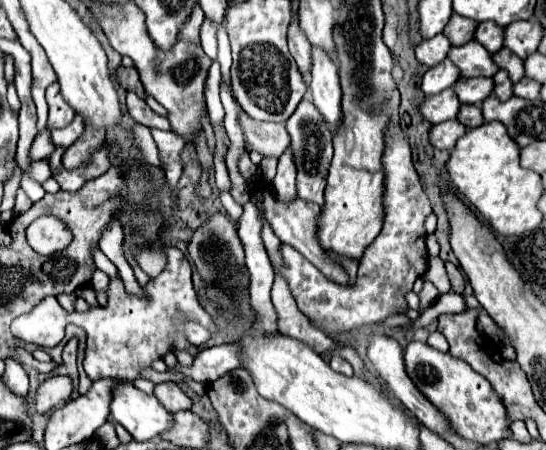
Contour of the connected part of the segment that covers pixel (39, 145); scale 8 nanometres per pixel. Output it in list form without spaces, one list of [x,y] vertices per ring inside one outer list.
[[[46,128],[46,132],[42,132],[42,134],[38,134],[36,136],[36,140],[34,140],[34,144],[32,144],[32,150],[30,150],[32,154],[30,154],[30,158],[32,160],[42,160],[44,156],[50,156],[52,152],[54,152],[54,146],[50,144],[50,134],[48,134],[48,128]]]

